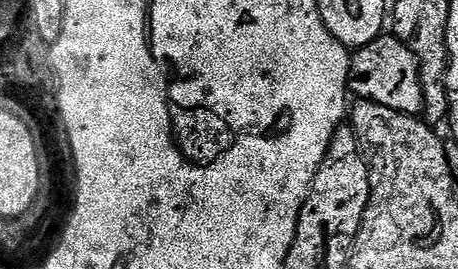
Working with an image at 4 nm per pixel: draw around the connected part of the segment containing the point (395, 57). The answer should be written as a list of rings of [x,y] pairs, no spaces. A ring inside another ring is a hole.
[[[392,35],[377,37],[350,56],[348,92],[362,101],[379,103],[383,107],[391,107],[391,111],[410,115],[420,114],[425,107],[415,55],[398,37]]]

